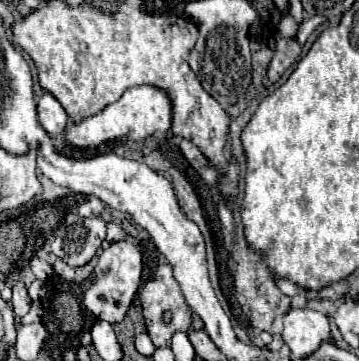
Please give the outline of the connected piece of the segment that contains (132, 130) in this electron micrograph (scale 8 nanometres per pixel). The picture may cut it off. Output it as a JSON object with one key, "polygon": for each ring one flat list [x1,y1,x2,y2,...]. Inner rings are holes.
{"polygon":[[150,84,134,86,122,94,120,100,108,104,102,112,82,120,80,124,74,124,66,132,66,140,74,146,80,148,92,148,98,146,106,140,114,138,132,138,132,140,142,140,152,136,154,132,168,132,172,126,172,102,166,90]]}

